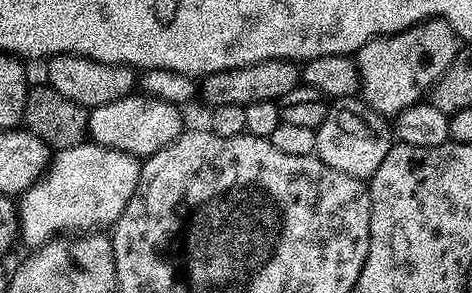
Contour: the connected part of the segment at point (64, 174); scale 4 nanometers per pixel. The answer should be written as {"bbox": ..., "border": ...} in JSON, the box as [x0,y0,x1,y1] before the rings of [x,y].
{"bbox":[19,141,141,249],"border":[[[92,141],[58,150],[41,179],[19,197],[20,242],[25,242],[26,248],[36,249],[50,239],[69,237],[74,233],[93,233],[116,223],[127,201],[131,201],[135,185],[139,185],[141,164],[138,156]]]}

